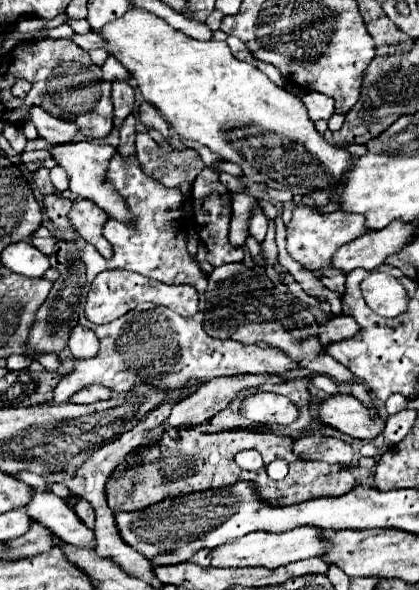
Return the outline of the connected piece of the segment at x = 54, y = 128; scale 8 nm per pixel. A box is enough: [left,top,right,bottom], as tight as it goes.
[30,106,78,144]

